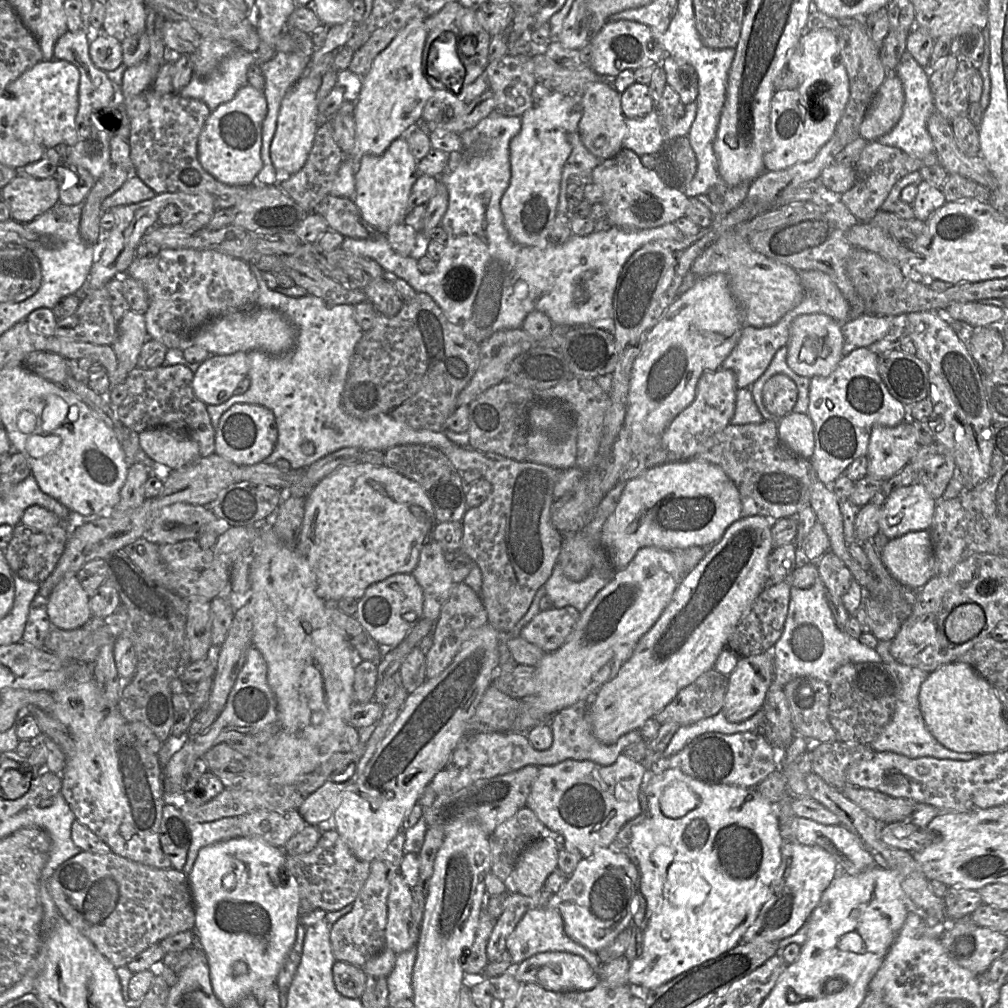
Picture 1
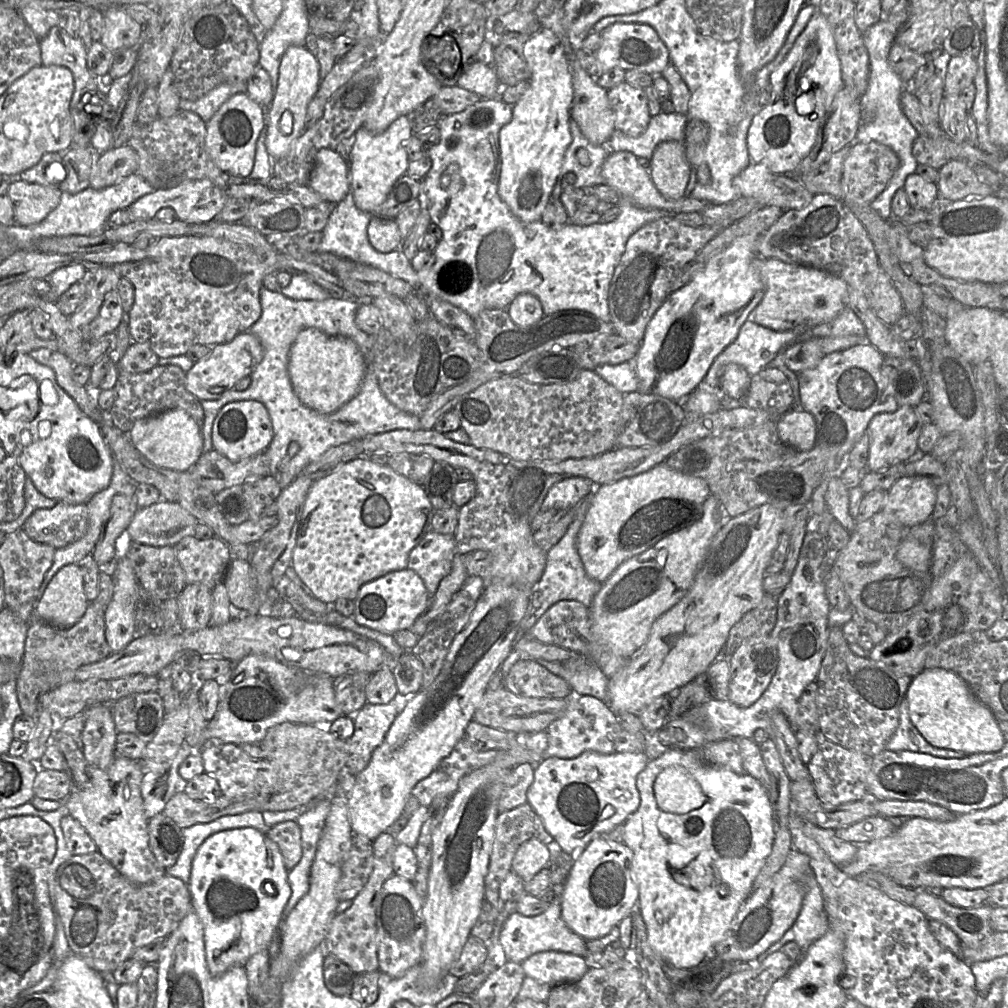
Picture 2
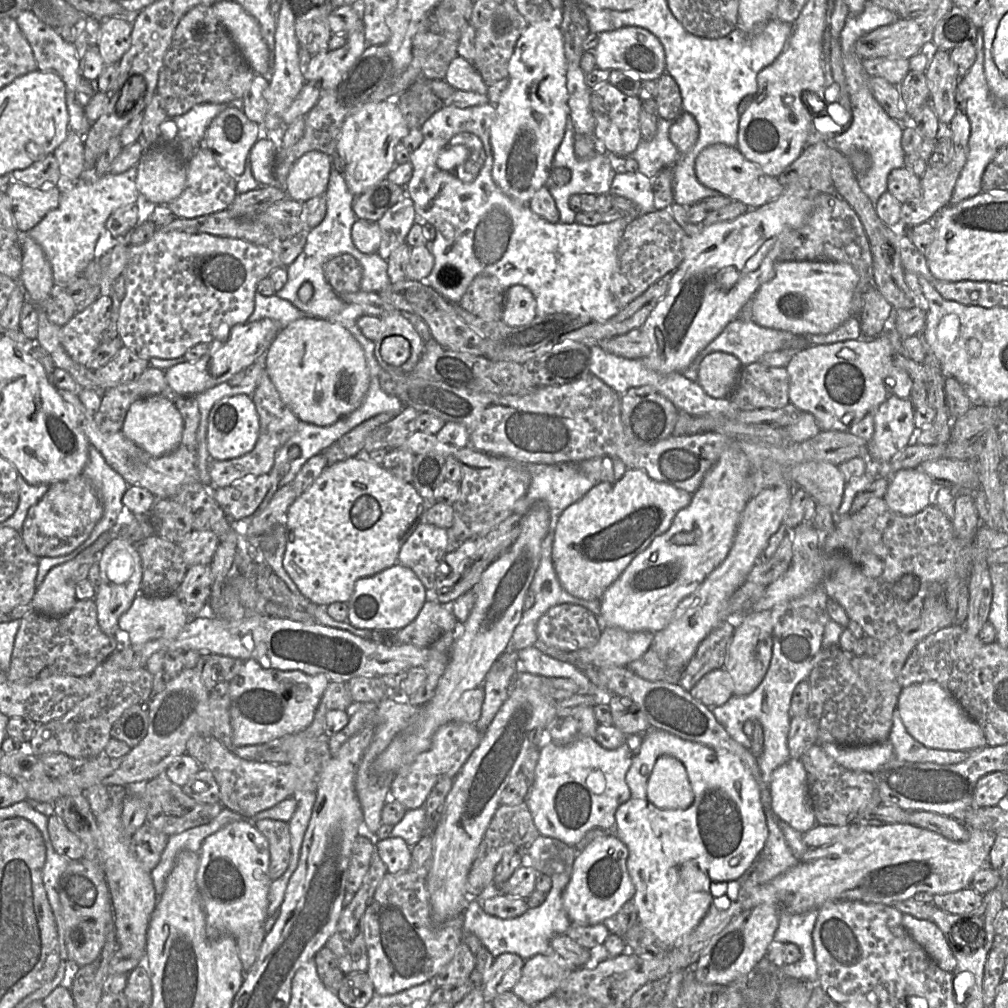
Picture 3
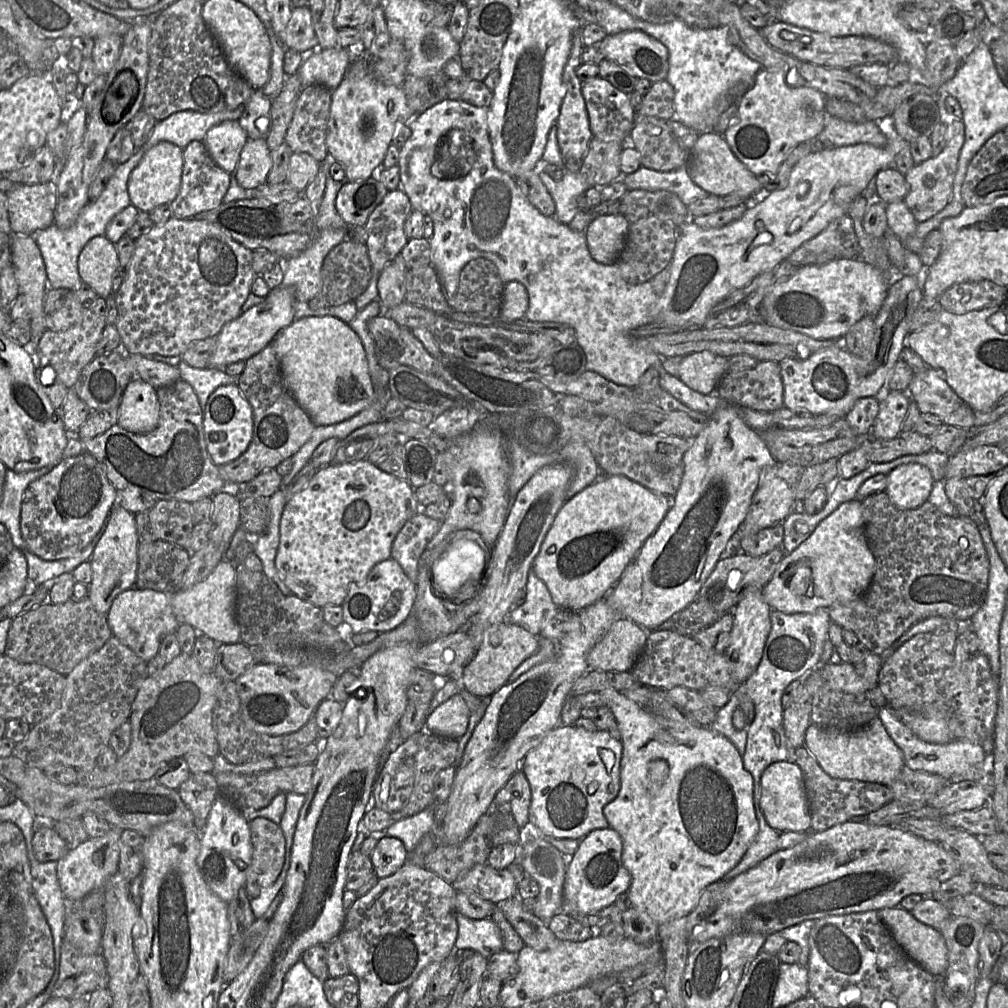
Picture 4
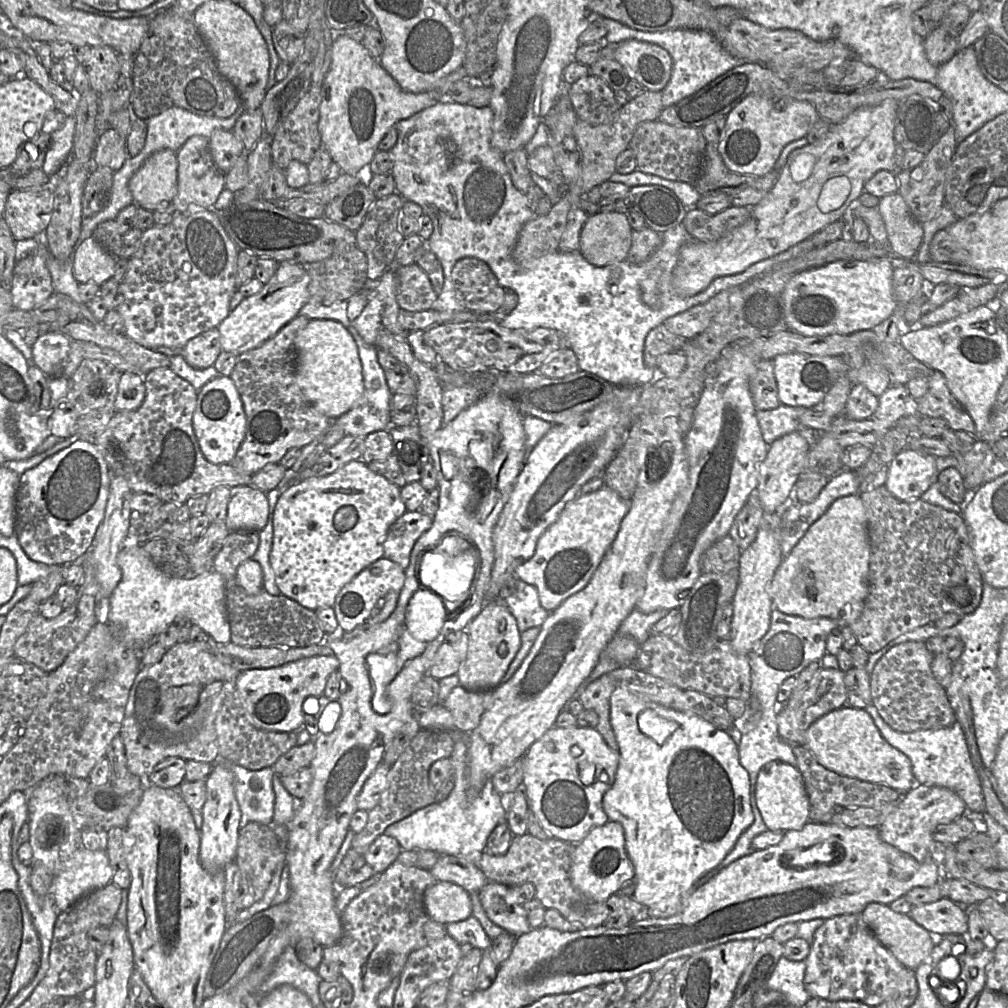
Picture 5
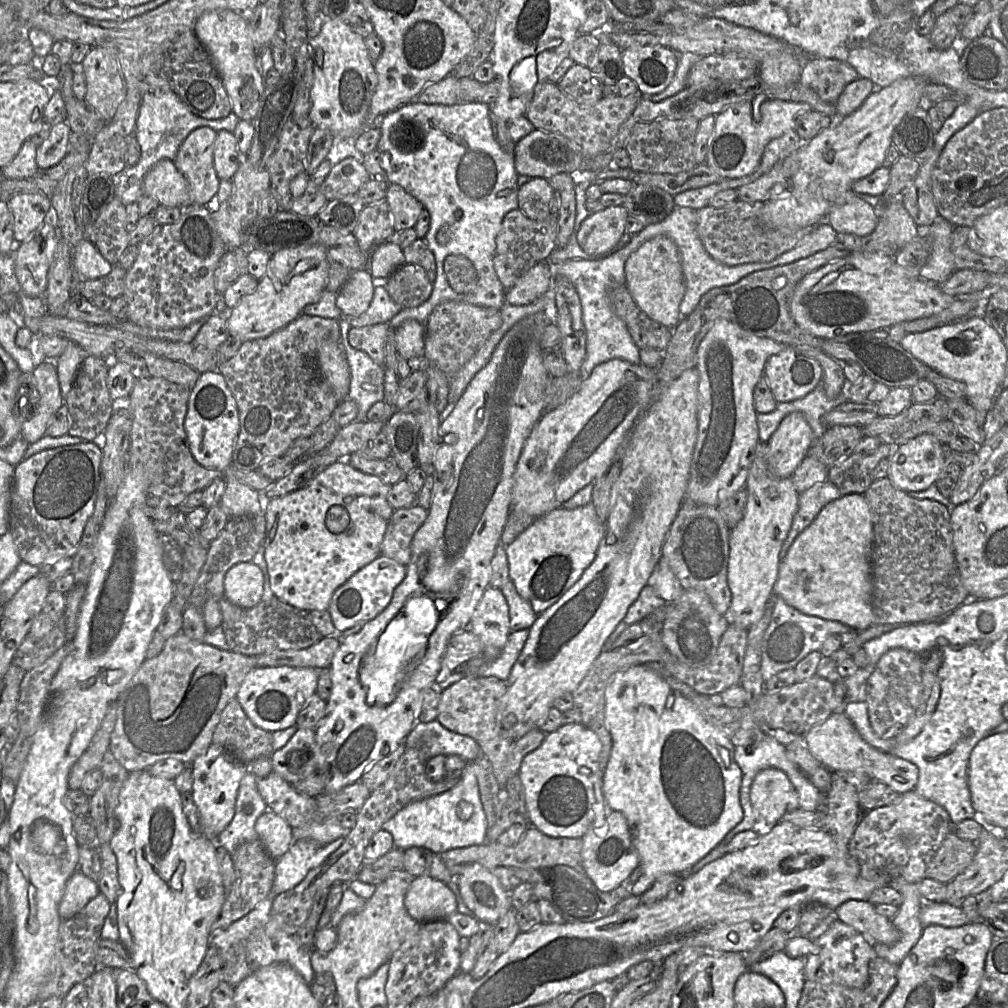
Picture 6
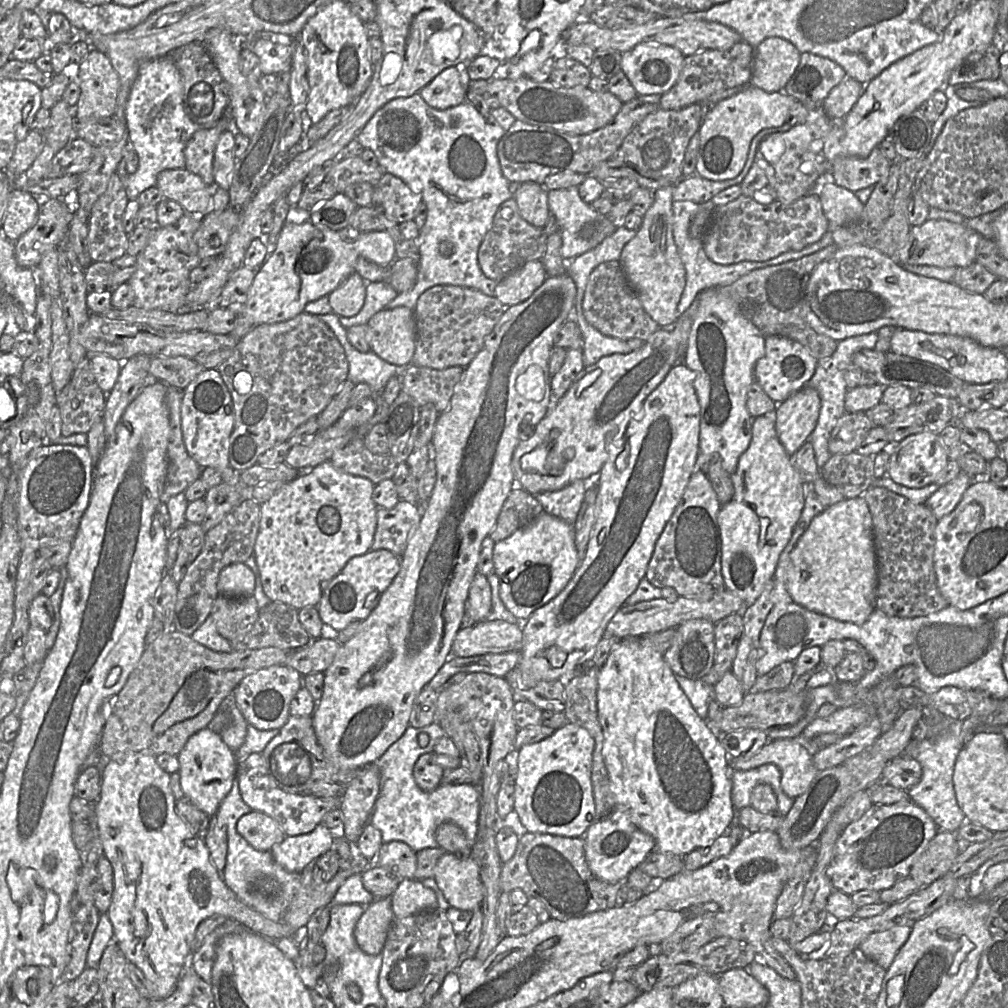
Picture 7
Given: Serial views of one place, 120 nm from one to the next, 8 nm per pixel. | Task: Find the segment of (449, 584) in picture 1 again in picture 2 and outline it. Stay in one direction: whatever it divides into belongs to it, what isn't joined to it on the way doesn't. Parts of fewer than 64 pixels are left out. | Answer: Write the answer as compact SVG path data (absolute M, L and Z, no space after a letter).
M431 530L410 551L407 568L422 579L432 596L441 580L451 572L454 554L454 537Z

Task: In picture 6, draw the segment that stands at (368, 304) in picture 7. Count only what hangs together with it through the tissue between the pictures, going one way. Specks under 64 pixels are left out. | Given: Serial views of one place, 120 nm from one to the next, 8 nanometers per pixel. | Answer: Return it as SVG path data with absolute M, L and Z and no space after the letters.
M383 283L374 287L368 309L358 317L347 318L350 328L361 328L380 323L389 323L403 308L389 296Z

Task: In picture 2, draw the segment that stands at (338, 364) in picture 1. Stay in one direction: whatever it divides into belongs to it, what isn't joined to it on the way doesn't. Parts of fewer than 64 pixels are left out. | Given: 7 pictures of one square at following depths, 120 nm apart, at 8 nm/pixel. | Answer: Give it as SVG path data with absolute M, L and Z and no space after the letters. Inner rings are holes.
M298 273L291 275L289 285L282 290L279 287L276 291L270 291L261 286L259 296L261 315L250 331L263 346L263 358L251 373L251 382L247 389L229 390L217 400L200 400L204 410L201 426L203 453L213 449L212 426L220 409L230 402L241 400L256 400L269 412L273 427L273 439L265 450L269 460L269 476L275 478L282 490L300 475L308 464L317 460L331 447L392 430L422 430L419 417L400 410L382 393L372 363L366 365L366 374L358 393L333 413L323 414L305 406L294 392L288 371L289 351L301 330L316 328L329 336L351 339L361 352L372 349L372 339L375 336L367 335L355 324L358 303L332 297L330 292L311 278ZM291 442L300 444L299 452L292 457L287 451Z

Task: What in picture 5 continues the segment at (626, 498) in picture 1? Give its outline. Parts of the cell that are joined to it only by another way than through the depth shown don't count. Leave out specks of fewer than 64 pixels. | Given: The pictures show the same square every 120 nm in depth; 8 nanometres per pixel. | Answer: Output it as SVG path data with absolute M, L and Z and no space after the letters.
M603 486L601 489L591 492L588 494L579 494L574 500L569 502L565 508L562 510L558 518L542 533L542 535L539 537L535 552L533 556L528 559L527 561L523 562L520 564L516 570L515 570L515 577L518 579L524 581L527 584L533 585L539 595L539 601L541 606L546 609L548 612L554 611L556 608L558 608L568 597L571 595L575 594L576 592L580 591L583 589L589 580L591 579L593 573L597 569L598 565L600 564L603 556L605 555L606 551L608 548L611 546L613 541L615 540L617 533L620 528L621 521L625 517L629 510L629 500L625 500L621 498L615 491L611 490L607 486Z

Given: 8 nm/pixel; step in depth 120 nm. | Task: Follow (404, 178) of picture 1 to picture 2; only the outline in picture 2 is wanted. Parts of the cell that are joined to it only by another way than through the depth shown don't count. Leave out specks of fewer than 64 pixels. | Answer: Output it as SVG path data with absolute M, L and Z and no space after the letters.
M406 115L398 117L382 133L374 134L364 126L355 132L351 151L350 185L355 204L360 210L372 213L386 200L394 183L406 175L410 162L406 143L412 135Z

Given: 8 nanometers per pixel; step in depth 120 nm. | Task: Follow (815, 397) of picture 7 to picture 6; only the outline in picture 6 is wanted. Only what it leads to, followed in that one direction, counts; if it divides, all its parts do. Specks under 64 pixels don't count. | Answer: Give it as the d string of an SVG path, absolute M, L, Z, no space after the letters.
M802 413L785 416L767 442L770 472L778 478L790 478L809 454L814 441L813 431Z

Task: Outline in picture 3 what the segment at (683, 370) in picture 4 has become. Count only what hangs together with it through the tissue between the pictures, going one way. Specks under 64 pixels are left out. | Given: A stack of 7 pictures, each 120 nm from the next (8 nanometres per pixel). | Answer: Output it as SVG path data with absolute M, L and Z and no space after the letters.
M709 353L699 364L697 383L709 396L727 398L736 386L741 368L740 361L729 353Z

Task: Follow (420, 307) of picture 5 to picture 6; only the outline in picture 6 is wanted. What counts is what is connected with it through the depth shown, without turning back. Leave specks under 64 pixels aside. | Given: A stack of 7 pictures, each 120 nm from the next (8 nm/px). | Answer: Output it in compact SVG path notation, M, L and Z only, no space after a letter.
M403 264L384 282L389 296L402 308L413 308L424 303L432 293L433 284L418 266Z

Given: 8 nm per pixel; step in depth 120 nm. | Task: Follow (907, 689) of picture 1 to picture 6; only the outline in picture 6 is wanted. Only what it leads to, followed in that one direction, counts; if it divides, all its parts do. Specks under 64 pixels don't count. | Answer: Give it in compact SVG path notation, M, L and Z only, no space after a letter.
M939 700L934 713L921 732L910 742L899 746L893 739L883 739L875 734L869 722L865 701L848 703L843 712L867 743L917 766L918 779L914 791L923 798L942 806L948 812L951 823L973 819L976 812L971 803L967 771L975 742L973 742L972 735L969 734L970 729L967 729L969 718L963 718L962 713L943 709L943 701Z

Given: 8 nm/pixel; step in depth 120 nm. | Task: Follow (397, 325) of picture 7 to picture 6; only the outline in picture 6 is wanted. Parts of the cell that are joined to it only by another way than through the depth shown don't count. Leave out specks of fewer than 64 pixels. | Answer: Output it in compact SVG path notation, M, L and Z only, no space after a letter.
M408 320L394 329L398 354L408 361L423 360L425 327L416 320Z

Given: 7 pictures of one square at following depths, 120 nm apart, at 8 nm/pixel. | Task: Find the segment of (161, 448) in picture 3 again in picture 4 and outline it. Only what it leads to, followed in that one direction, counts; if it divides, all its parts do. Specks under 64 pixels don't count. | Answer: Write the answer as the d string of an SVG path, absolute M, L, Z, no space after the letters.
M134 377L125 388L118 405L118 424L134 433L147 433L159 422L156 388Z

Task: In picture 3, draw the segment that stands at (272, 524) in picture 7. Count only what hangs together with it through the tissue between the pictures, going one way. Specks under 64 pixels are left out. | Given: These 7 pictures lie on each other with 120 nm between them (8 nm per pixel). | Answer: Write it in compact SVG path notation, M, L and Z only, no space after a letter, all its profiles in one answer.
M366 456L328 465L313 484L294 500L286 513L283 567L301 594L313 604L347 603L357 580L398 563L402 544L424 522L428 505L411 483L403 482Z

